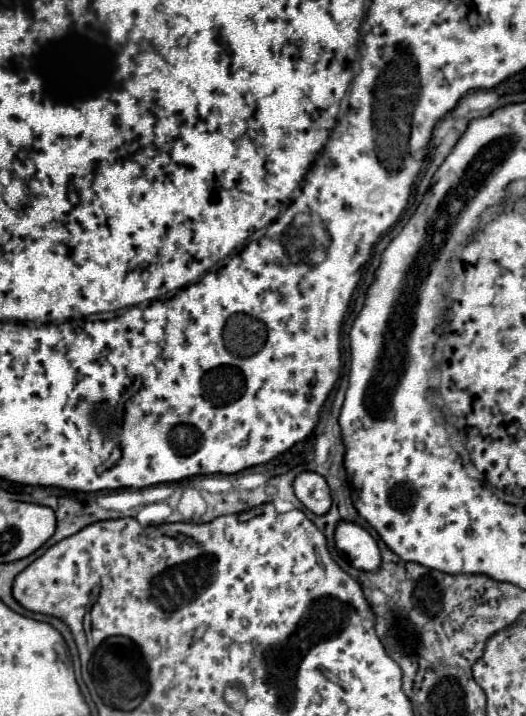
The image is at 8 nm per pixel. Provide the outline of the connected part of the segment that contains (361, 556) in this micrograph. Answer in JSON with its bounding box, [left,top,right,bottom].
[335,520,381,572]

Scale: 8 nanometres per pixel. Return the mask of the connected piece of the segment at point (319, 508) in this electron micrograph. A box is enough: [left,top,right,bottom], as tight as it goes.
[293,472,331,514]

